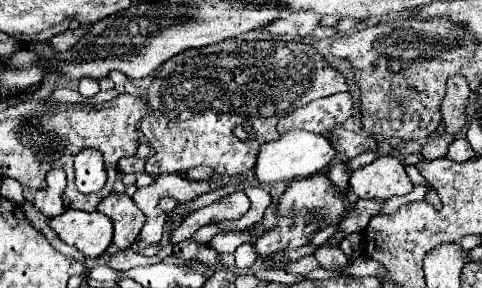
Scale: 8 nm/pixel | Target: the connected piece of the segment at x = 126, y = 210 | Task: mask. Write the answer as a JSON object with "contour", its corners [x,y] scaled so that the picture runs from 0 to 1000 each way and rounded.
{"contour":[[[230,670],[205,698],[201,733],[218,740],[239,781],[234,851],[243,865],[268,865],[301,774],[297,733],[259,670]]]}

